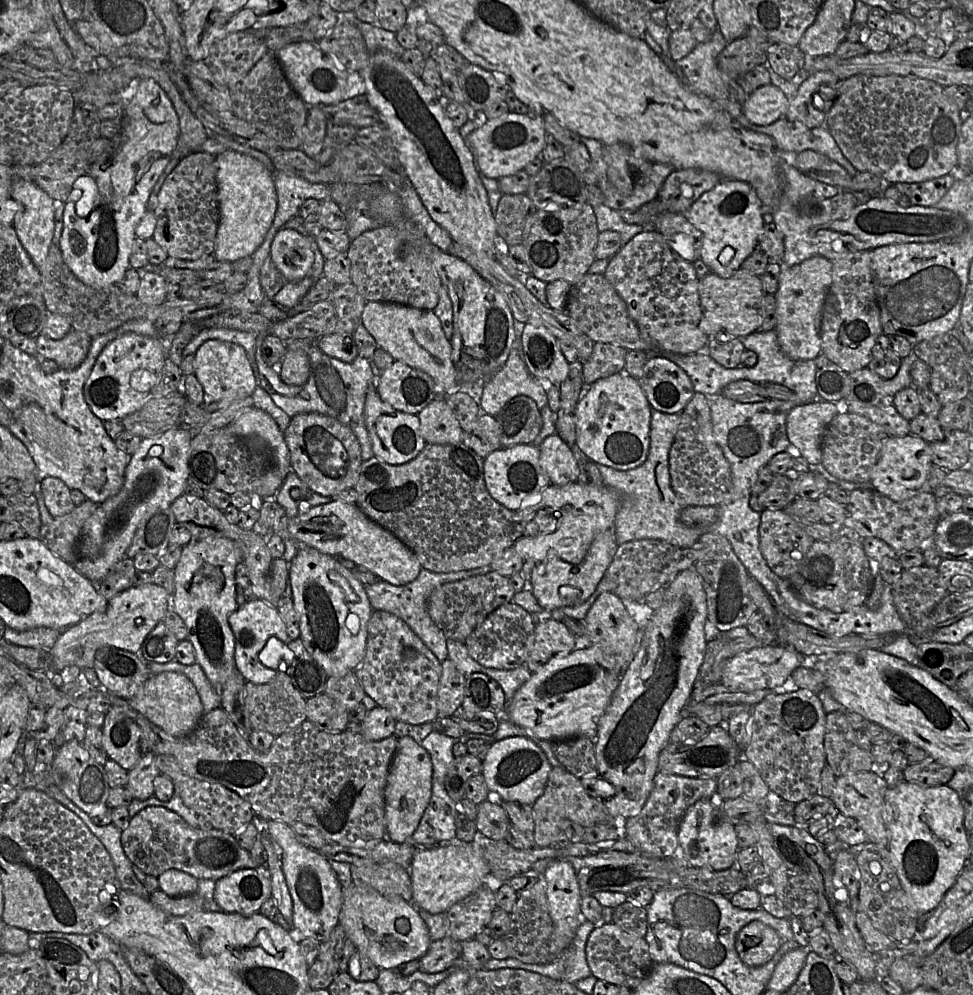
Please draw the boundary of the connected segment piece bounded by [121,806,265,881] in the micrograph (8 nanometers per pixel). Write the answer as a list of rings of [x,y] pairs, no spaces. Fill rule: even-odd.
[[[151,806],[151,807],[147,807],[143,810],[141,810],[138,814],[136,814],[134,817],[132,817],[130,819],[129,825],[122,830],[122,834],[121,834],[121,844],[123,847],[123,850],[125,852],[125,855],[128,857],[128,859],[130,860],[130,862],[137,866],[139,869],[141,869],[146,875],[152,875],[155,877],[160,876],[163,872],[170,870],[170,869],[176,869],[176,870],[180,870],[183,872],[186,872],[190,875],[192,875],[193,877],[195,877],[196,879],[200,880],[200,879],[211,879],[214,881],[219,880],[220,878],[236,871],[239,869],[243,869],[243,868],[251,868],[251,869],[257,869],[260,866],[265,866],[265,865],[261,865],[258,864],[250,855],[250,852],[243,849],[237,842],[237,840],[235,839],[234,835],[225,833],[221,830],[216,830],[216,829],[211,829],[208,831],[203,831],[202,829],[199,828],[194,828],[192,826],[190,826],[182,817],[180,817],[178,814],[176,814],[173,811],[170,811],[164,807],[155,807],[155,806]]]

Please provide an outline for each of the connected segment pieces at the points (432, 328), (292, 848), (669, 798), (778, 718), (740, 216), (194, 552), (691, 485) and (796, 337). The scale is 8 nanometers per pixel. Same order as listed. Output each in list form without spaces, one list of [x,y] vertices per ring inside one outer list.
[[[367,301],[361,324],[374,337],[378,347],[391,356],[413,368],[427,373],[436,384],[436,394],[440,391],[459,391],[459,370],[452,359],[452,345],[442,328],[439,318],[432,310],[380,301]]]
[[[269,820],[267,824],[270,837],[281,849],[282,870],[293,902],[293,927],[300,937],[322,942],[339,924],[343,887],[332,869],[330,860],[301,844],[289,824],[278,820]]]
[[[658,771],[654,777],[653,790],[650,793],[645,805],[643,806],[643,808],[640,810],[638,814],[628,818],[625,822],[623,822],[623,832],[625,836],[634,844],[634,846],[645,856],[652,856],[652,857],[658,857],[658,858],[670,858],[670,857],[679,855],[678,827],[685,812],[690,806],[692,806],[697,801],[701,799],[712,799],[712,798],[715,798],[715,802],[719,800],[719,797],[717,797],[717,778],[692,778],[692,777],[685,777],[685,776],[668,774],[668,773],[663,773]]]
[[[791,680],[774,690],[752,707],[750,740],[742,757],[755,765],[772,792],[796,804],[819,792],[821,774],[827,764],[824,746],[827,713],[817,694],[797,687]]]
[[[723,179],[713,189],[702,194],[687,210],[687,220],[701,232],[702,246],[700,260],[710,272],[721,278],[729,278],[741,268],[743,261],[750,255],[757,244],[758,236],[763,229],[763,205],[753,187],[734,179]]]
[[[210,536],[184,546],[174,568],[174,611],[187,628],[187,640],[195,650],[196,663],[219,695],[226,680],[236,670],[235,640],[228,618],[238,608],[235,570],[240,562],[242,552],[237,543],[225,537]]]
[[[695,392],[681,412],[681,422],[669,452],[671,487],[683,505],[717,507],[732,486],[730,464],[714,434],[707,396]]]
[[[816,255],[792,266],[782,266],[776,300],[775,331],[783,353],[792,360],[815,360],[821,354],[820,325],[824,302],[832,283],[832,262]]]

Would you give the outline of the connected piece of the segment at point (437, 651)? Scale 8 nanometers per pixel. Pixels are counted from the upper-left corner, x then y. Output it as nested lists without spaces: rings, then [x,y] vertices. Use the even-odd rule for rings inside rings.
[[[490,565],[482,566],[470,570],[462,570],[449,573],[435,573],[421,568],[418,577],[402,586],[392,585],[389,582],[378,580],[371,585],[365,585],[365,591],[367,593],[370,604],[375,610],[383,610],[390,612],[397,617],[401,618],[412,631],[424,642],[424,644],[431,650],[431,652],[437,657],[440,662],[443,662],[448,656],[447,651],[447,638],[431,619],[428,613],[428,599],[432,591],[442,584],[455,582],[470,577],[484,575],[492,571]]]

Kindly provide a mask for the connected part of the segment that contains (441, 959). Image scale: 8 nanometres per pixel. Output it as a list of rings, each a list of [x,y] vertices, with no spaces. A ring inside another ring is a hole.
[[[451,936],[431,942],[429,949],[420,959],[420,970],[437,973],[455,967],[462,956],[462,944]]]

